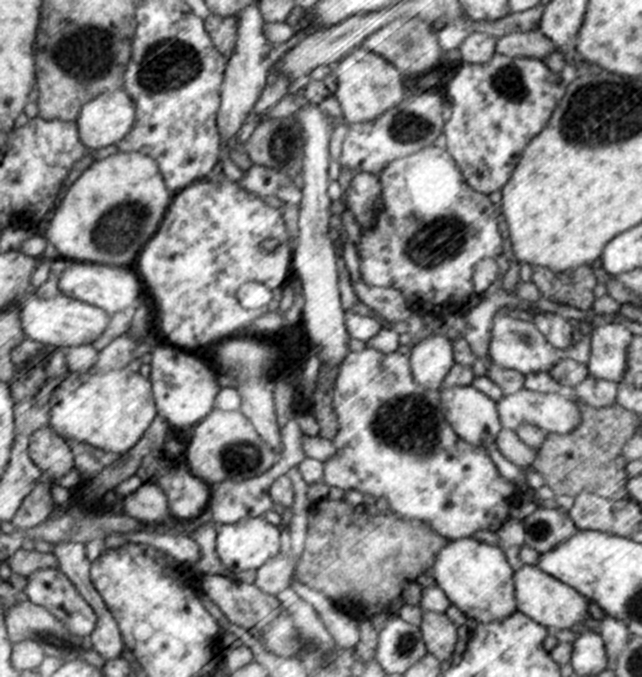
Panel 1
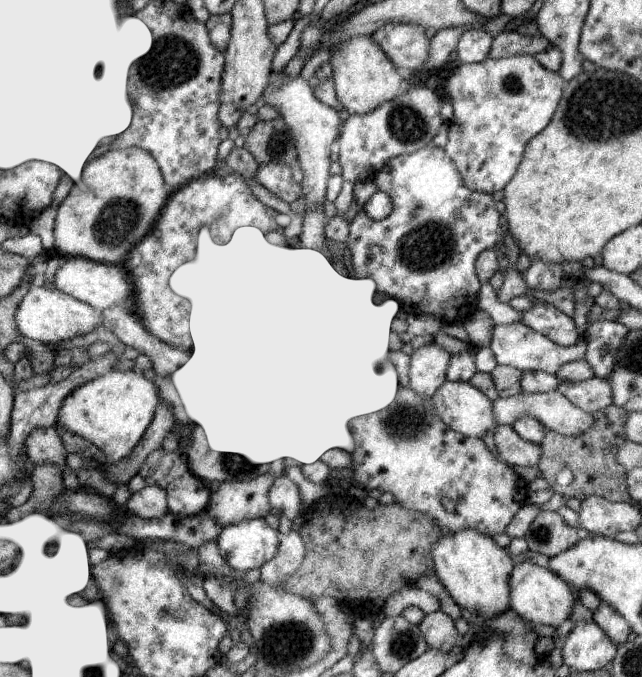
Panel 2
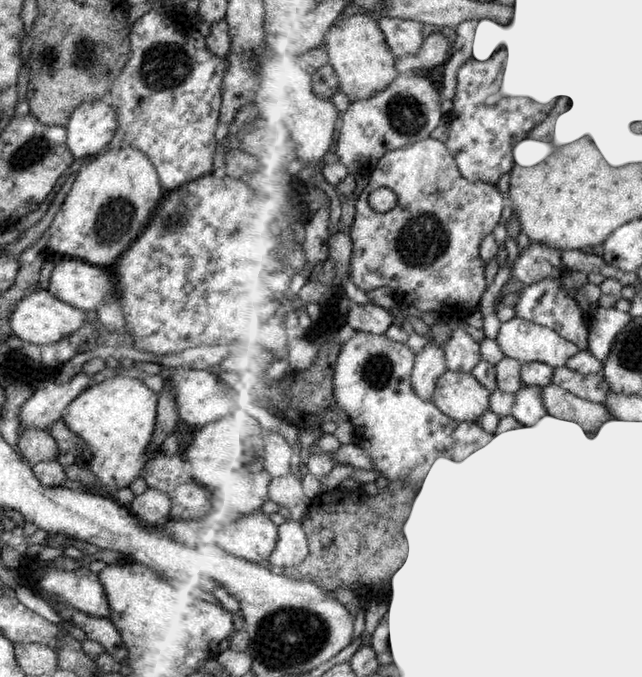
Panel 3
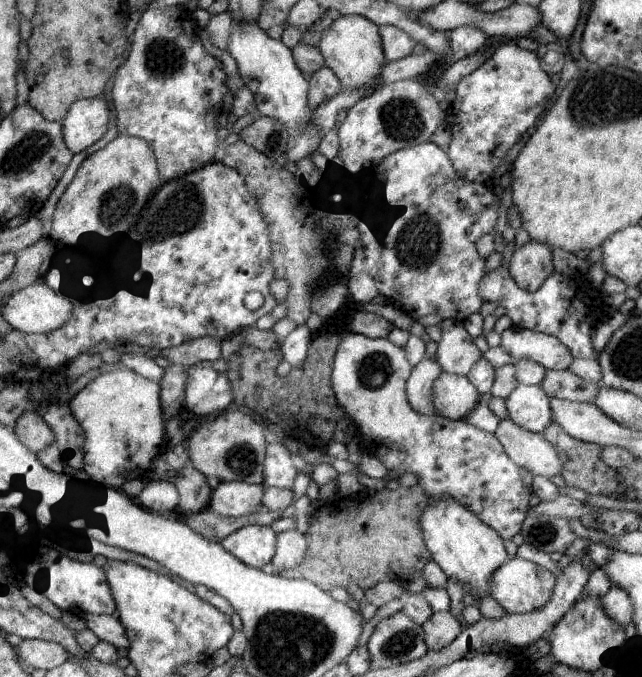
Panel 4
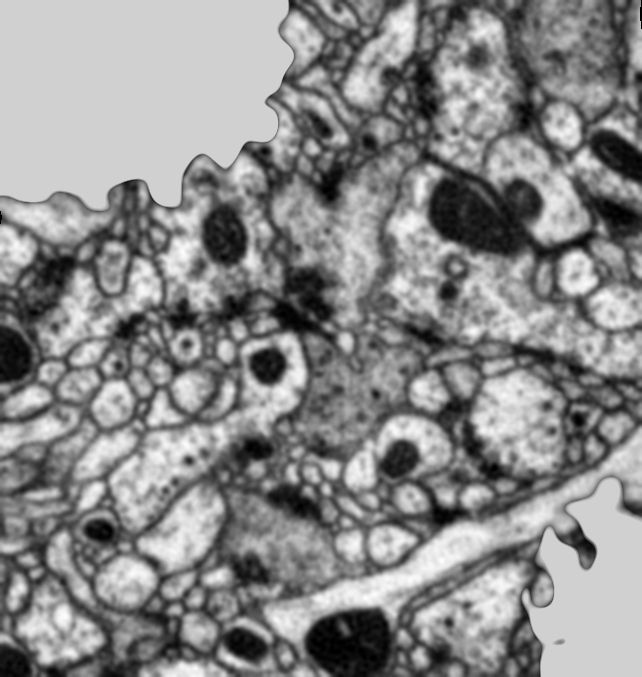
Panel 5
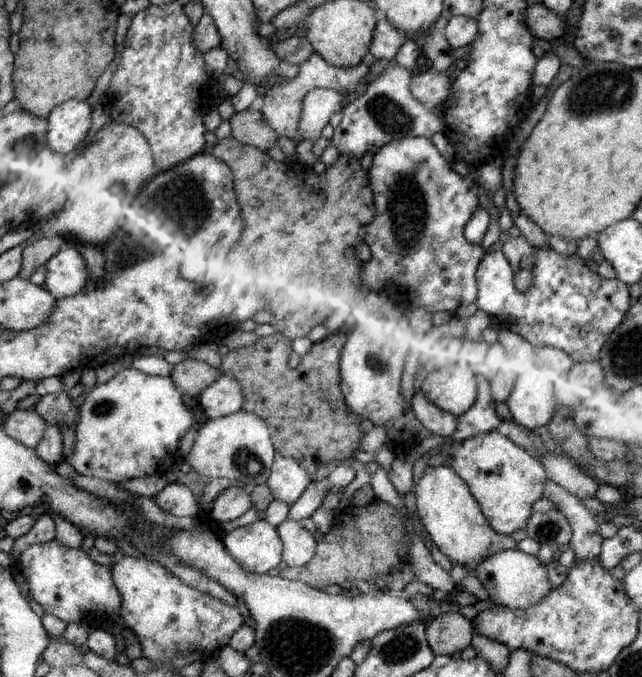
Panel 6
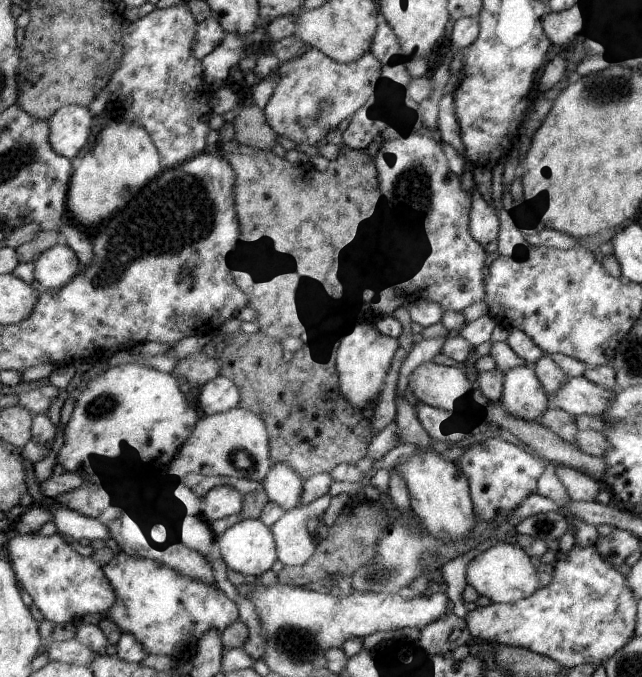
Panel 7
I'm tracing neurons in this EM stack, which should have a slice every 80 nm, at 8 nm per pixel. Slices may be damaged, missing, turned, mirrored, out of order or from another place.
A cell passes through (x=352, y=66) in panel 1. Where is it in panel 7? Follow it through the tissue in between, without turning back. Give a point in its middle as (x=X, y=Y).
(x=344, y=28)

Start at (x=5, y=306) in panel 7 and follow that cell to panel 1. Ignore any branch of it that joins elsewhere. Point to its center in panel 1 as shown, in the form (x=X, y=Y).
(x=63, y=322)

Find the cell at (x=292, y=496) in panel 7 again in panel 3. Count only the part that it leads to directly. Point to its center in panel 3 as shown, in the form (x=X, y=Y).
(x=278, y=455)

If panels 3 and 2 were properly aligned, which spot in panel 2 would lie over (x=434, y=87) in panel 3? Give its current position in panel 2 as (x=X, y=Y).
(x=432, y=93)

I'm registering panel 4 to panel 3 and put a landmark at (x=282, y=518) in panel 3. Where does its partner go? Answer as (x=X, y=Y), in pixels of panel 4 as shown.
(x=281, y=524)

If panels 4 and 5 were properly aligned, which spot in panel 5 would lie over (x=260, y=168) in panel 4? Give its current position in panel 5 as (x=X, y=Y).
(x=381, y=168)

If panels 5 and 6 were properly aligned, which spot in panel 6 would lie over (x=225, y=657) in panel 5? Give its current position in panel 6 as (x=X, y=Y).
(x=422, y=660)

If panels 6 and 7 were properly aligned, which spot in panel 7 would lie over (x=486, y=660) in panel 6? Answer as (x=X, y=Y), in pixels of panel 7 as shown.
(x=480, y=657)

